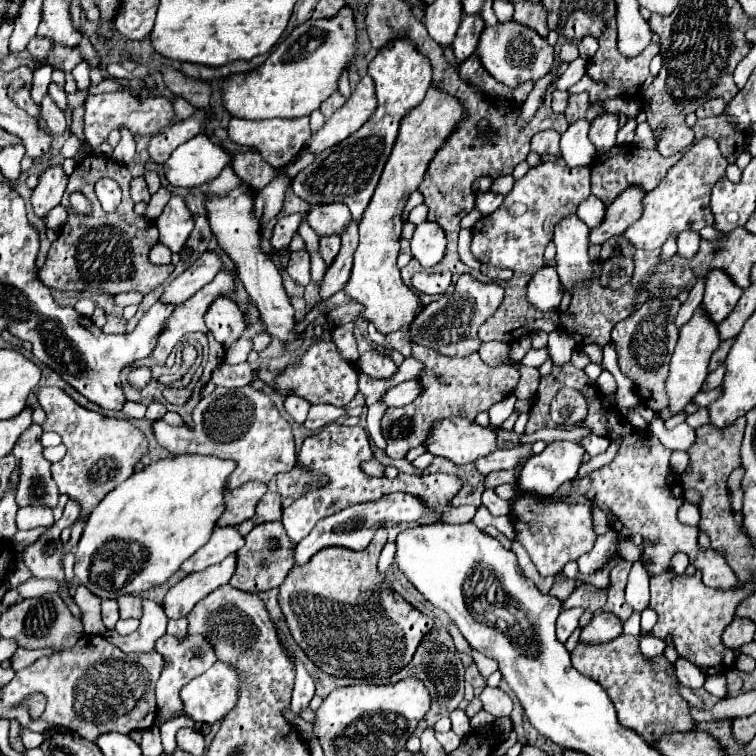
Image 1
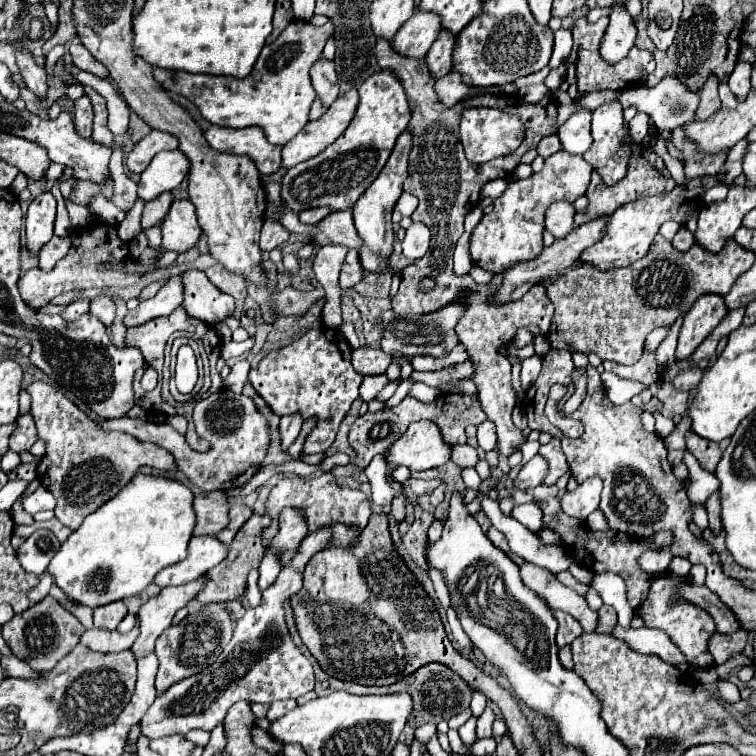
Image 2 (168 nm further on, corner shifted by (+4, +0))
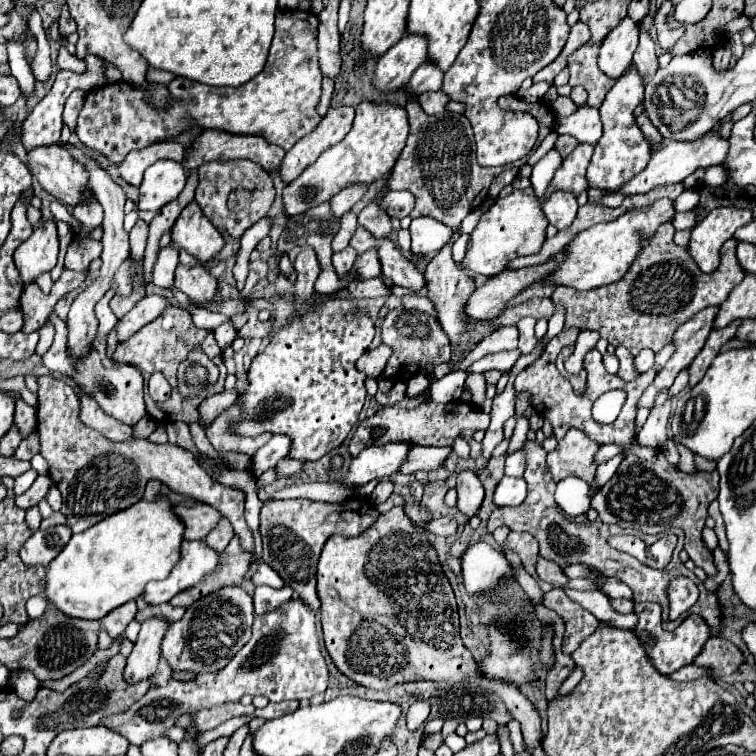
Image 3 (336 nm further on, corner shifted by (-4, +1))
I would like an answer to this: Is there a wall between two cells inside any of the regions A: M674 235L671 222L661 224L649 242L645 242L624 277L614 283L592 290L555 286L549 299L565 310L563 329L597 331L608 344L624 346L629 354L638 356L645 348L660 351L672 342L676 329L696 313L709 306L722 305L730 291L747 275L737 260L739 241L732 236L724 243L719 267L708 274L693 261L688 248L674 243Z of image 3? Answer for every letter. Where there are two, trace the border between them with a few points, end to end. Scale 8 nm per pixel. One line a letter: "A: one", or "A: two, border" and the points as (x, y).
A: one

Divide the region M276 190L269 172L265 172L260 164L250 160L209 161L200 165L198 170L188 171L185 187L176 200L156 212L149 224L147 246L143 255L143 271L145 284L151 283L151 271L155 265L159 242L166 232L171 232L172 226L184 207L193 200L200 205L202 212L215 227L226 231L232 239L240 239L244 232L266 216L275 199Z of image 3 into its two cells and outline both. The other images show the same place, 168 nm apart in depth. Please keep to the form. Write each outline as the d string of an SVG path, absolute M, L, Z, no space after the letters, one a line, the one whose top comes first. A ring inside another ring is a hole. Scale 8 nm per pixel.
M250 160L209 161L197 170L198 185L195 200L215 227L226 231L232 239L240 239L244 232L266 216L275 199L276 190L269 172Z
M197 170L188 171L185 187L176 196L176 200L170 201L166 206L160 208L159 212L156 212L156 216L150 221L147 246L143 255L145 284L151 283L151 271L158 256L159 242L162 235L166 232L171 232L174 222L178 219L184 207L195 200L198 179Z

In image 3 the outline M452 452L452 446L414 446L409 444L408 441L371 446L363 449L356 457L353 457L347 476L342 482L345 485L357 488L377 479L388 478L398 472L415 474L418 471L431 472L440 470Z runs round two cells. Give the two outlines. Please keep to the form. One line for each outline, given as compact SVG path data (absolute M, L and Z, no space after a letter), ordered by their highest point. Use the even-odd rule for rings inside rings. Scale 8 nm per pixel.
M401 441L363 449L351 460L350 469L342 481L343 484L357 488L400 472L400 468L406 460L409 460L412 448L414 448L413 444Z
M414 446L399 473L415 474L418 471L440 470L452 454L452 446Z

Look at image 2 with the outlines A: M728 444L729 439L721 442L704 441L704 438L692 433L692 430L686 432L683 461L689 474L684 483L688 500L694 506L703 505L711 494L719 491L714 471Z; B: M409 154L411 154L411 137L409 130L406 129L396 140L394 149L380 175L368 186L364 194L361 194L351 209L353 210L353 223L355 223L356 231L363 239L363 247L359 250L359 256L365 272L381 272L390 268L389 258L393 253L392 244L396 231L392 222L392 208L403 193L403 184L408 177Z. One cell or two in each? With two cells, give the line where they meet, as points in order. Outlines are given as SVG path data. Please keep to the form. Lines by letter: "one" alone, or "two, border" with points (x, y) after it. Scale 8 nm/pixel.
A: two, border (686, 451), (703, 469), (713, 473)
B: one

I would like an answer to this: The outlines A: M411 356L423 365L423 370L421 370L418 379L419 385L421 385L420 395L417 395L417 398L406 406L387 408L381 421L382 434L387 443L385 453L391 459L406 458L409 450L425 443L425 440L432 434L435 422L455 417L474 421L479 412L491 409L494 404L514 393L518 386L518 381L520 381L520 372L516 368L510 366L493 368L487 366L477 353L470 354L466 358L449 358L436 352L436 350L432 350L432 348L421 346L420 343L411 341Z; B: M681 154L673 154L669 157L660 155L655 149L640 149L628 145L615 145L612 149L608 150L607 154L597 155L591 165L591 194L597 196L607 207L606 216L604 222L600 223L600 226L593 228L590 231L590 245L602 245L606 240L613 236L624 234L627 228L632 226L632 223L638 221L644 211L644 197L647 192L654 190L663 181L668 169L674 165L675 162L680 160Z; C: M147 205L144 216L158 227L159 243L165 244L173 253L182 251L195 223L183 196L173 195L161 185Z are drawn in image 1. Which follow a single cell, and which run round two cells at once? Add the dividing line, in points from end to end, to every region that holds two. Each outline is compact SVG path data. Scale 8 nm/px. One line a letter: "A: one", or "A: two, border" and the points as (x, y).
A: one
B: two, border (647, 191), (639, 185), (631, 183), (607, 207)
C: two, border (172, 194), (163, 208), (155, 221)

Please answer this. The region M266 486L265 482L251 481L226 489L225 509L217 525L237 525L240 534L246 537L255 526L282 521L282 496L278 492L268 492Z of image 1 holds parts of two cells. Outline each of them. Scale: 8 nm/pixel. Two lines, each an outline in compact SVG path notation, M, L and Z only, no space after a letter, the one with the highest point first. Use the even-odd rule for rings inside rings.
M251 481L233 489L226 489L225 509L217 525L235 526L252 518L257 502L266 494L266 486L265 482Z
M268 492L257 502L256 511L252 518L237 525L240 534L248 535L255 526L263 525L265 522L282 521L283 505L282 496L278 492Z

